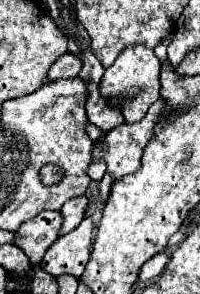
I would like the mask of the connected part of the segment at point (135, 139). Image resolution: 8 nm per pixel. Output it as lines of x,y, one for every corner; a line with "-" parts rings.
157,101
149,107
147,115
139,123
135,123
135,125
125,123
125,125
119,125
115,131
109,131
103,137
103,143
107,147
105,149
95,147
93,159
103,159
107,163
107,171
115,179
137,171
143,147
151,139
155,123
157,123
157,115
159,115
159,111
163,111
163,107
165,107
165,103

